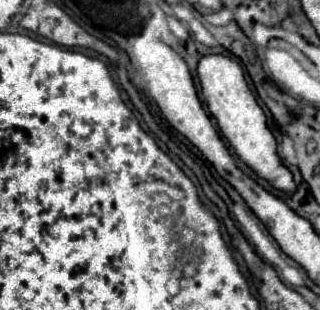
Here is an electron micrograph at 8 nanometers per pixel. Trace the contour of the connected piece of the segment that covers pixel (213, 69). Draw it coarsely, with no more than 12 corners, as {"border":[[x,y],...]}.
{"border":[[205,55],[197,75],[237,157],[275,189],[293,175],[241,65]]}

